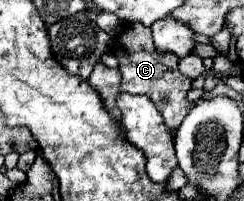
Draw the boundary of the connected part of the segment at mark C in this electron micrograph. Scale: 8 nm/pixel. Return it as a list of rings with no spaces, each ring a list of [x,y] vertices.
[[[132,22],[132,24],[126,24],[124,28],[120,28],[120,32],[112,44],[112,54],[118,58],[118,68],[122,72],[122,86],[120,86],[122,92],[150,96],[152,102],[156,104],[156,108],[160,110],[160,114],[164,116],[166,126],[170,130],[178,130],[178,126],[182,124],[182,120],[186,118],[186,114],[192,108],[190,102],[186,100],[186,96],[192,90],[192,82],[194,82],[192,78],[184,76],[178,70],[180,58],[174,56],[172,52],[158,50],[152,40],[152,30],[138,22]]]

